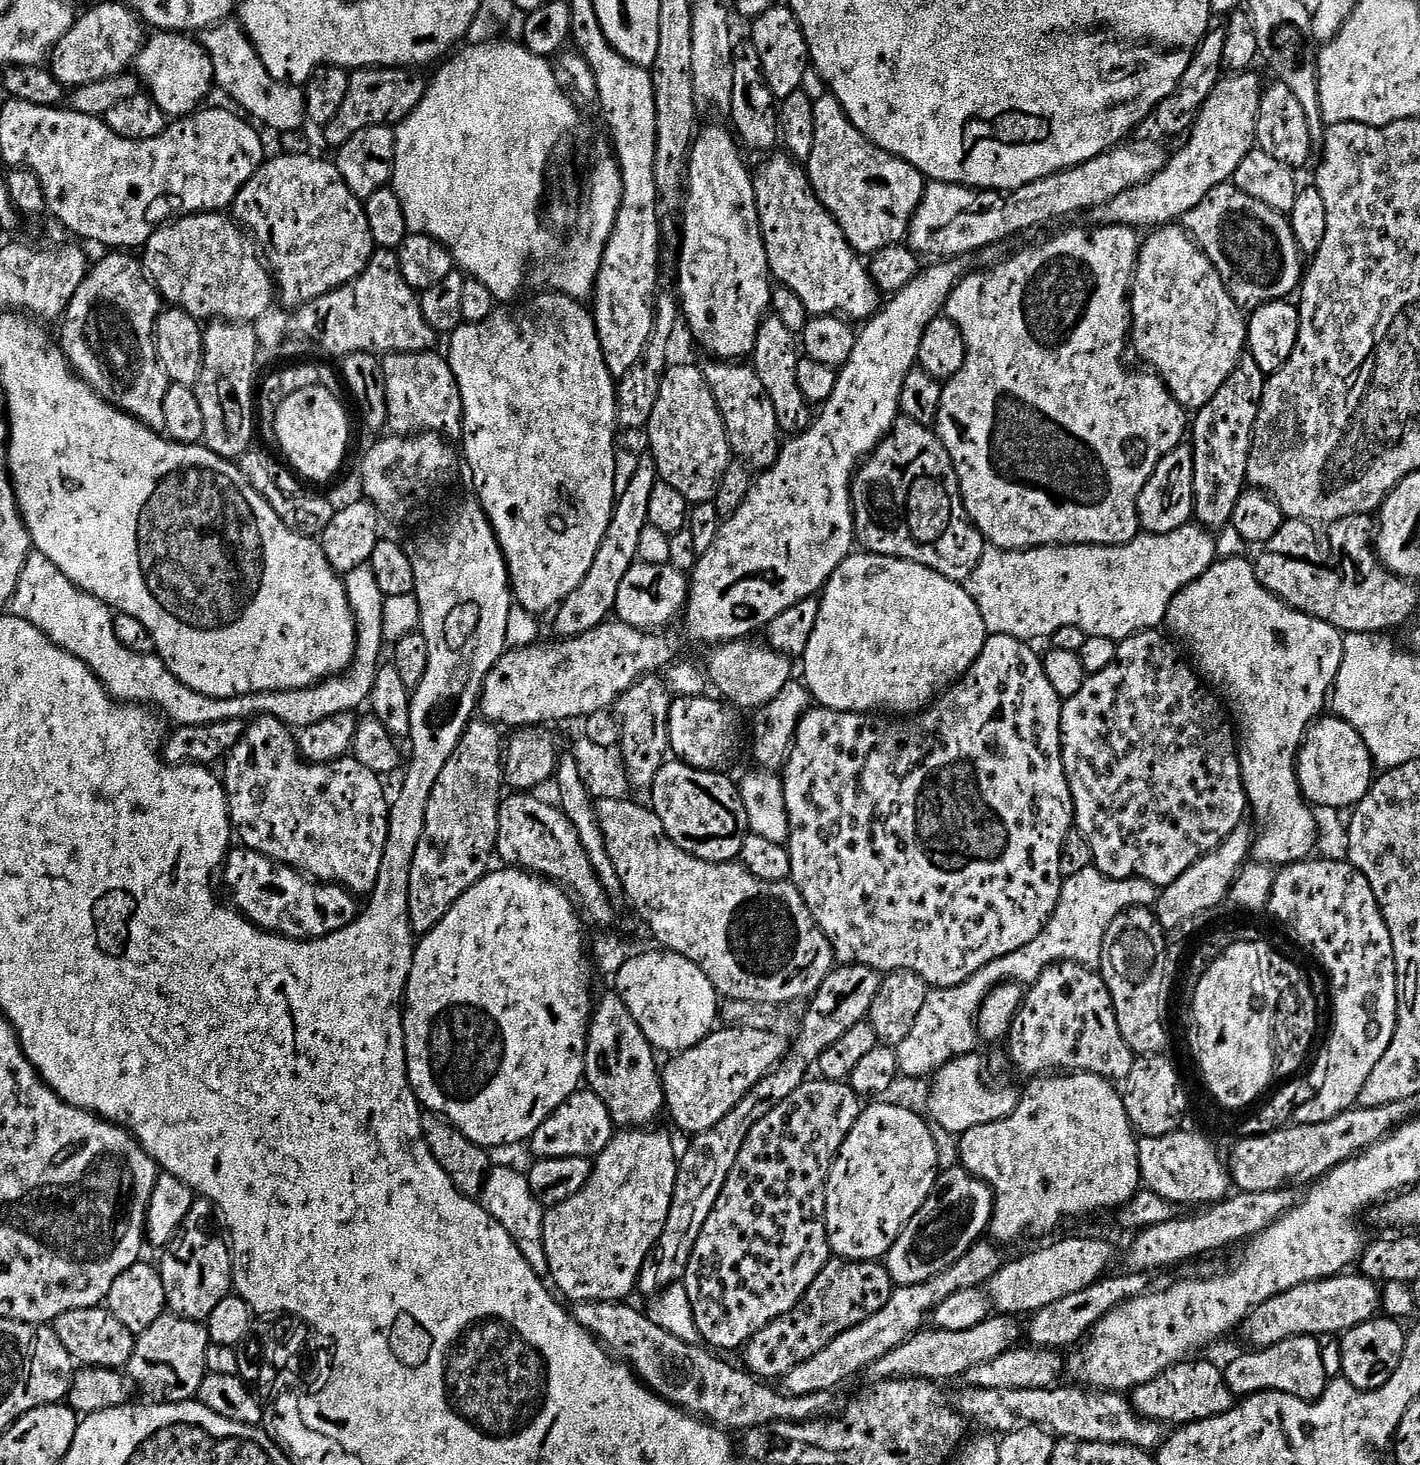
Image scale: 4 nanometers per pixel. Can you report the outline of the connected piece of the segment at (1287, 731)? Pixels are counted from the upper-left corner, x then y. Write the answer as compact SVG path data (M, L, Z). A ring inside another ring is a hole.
M1217 559L1215 564L1208 567L1206 574L1187 584L1172 599L1166 628L1181 645L1184 643L1192 651L1191 659L1199 675L1220 697L1234 721L1240 750L1240 773L1248 795L1248 807L1251 815L1256 815L1256 824L1260 827L1260 833L1257 831L1252 841L1251 859L1269 866L1287 866L1309 859L1316 842L1315 814L1313 805L1300 793L1296 756L1308 727L1329 703L1338 666L1342 666L1344 636L1334 626L1291 608L1270 594L1270 590L1258 582L1251 559Z

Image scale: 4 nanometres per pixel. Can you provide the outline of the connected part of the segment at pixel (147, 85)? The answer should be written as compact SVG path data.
M157 31L147 37L134 65L135 75L153 103L168 118L187 118L205 103L208 91L213 91L212 63L207 52L195 39L184 34Z

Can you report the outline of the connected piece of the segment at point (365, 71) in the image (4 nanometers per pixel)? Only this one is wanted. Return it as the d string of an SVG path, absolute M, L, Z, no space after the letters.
M361 68L353 71L348 78L346 102L342 102L342 110L338 110L335 118L323 129L325 142L332 150L339 150L362 130L401 124L424 97L426 80L420 75L419 71L406 68Z

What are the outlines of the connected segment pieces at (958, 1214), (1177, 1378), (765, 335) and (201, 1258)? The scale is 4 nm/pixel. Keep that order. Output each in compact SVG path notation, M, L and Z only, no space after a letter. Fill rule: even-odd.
M962 1166L941 1171L928 1201L906 1222L887 1254L886 1267L893 1285L926 1282L954 1266L983 1237L980 1235L989 1231L992 1212L993 1194L988 1184L969 1175ZM964 1203L968 1208L956 1208Z
M1189 1358L1174 1364L1150 1382L1131 1389L1133 1411L1146 1420L1159 1420L1165 1426L1183 1426L1231 1410L1234 1397L1226 1386L1223 1371L1219 1367L1215 1368L1208 1360L1196 1359L1200 1358Z
M775 314L769 315L760 323L756 335L756 351L752 353L750 360L758 378L762 378L762 386L766 386L766 394L770 394L770 402L774 402L774 414L780 423L780 431L784 434L805 432L814 419L813 409L806 398L802 398L802 390L798 390L800 359L797 337L786 326L786 322L779 320Z
M185 1227L177 1235L176 1239L163 1249L164 1256L158 1261L162 1286L166 1286L166 1298L168 1299L168 1308L177 1316L183 1316L186 1320L195 1320L197 1322L207 1321L210 1310L222 1302L232 1291L232 1253L229 1245L223 1239L219 1240L216 1236L211 1236L208 1232L203 1232L200 1228Z

